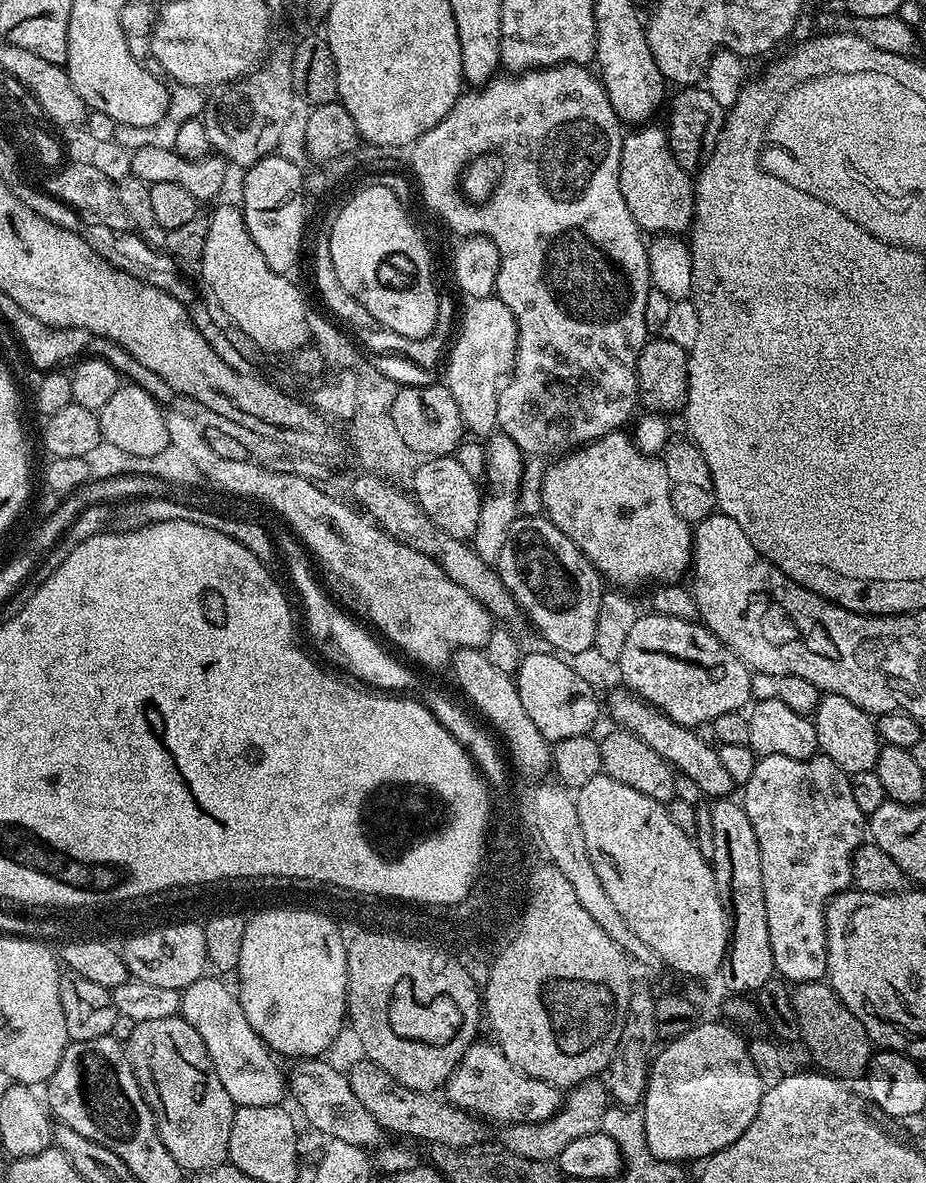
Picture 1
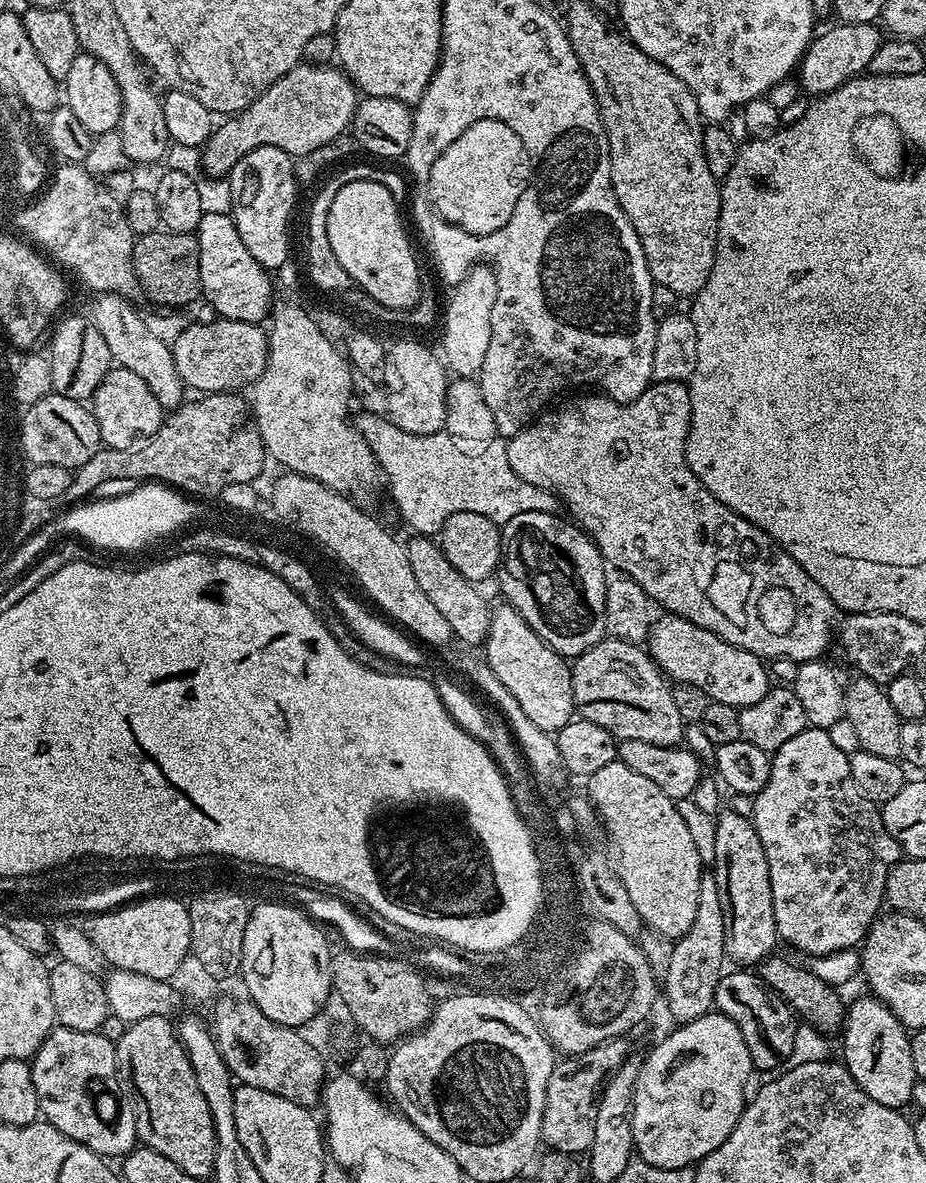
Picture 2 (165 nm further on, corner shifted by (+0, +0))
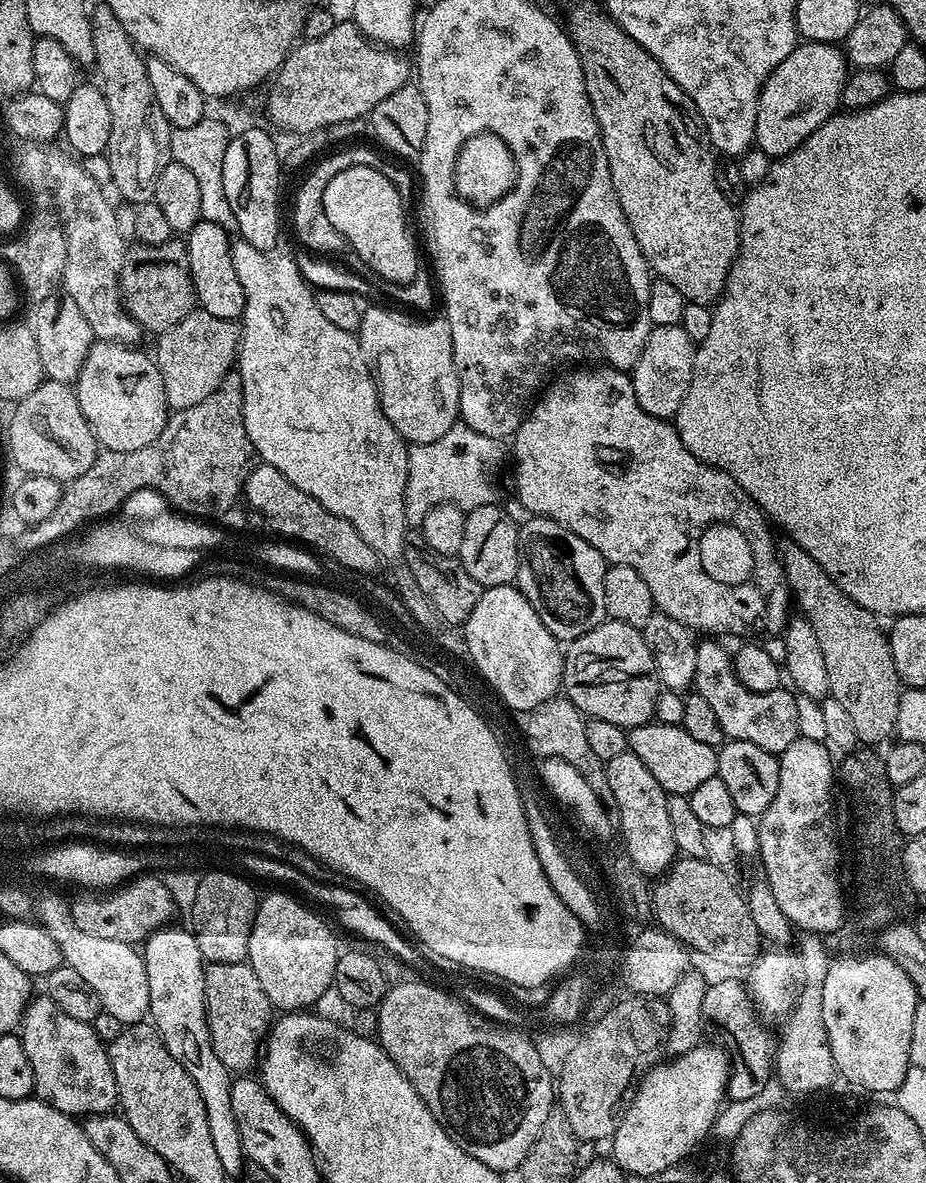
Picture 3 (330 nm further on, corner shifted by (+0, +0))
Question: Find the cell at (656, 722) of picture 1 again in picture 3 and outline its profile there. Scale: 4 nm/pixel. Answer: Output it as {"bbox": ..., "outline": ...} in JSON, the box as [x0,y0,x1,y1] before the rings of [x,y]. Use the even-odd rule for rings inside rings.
{"bbox":[563,618,662,730],"outline":[[[606,618],[594,630],[582,634],[577,640],[571,641],[564,652],[563,695],[585,717],[602,722],[614,722],[614,726],[631,730],[649,723],[656,714],[656,700],[662,691],[660,679],[656,673],[654,654],[644,640],[644,633],[639,628],[626,622]]]}

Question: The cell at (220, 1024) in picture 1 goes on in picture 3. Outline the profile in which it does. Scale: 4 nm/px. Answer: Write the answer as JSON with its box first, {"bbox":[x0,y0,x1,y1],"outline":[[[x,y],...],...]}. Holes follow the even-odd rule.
{"bbox":[35,892,150,1026],"outline":[[[44,892],[35,897],[35,919],[58,942],[63,963],[84,979],[94,994],[98,994],[103,1011],[114,1014],[125,1026],[139,1024],[148,1016],[150,986],[146,978],[143,955],[133,945],[114,942],[114,938],[94,938],[74,926],[71,903],[56,892]]]}

